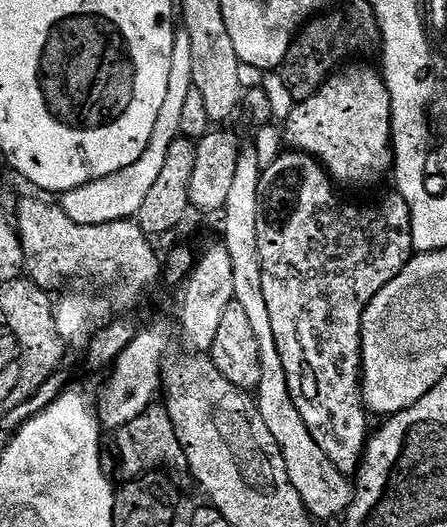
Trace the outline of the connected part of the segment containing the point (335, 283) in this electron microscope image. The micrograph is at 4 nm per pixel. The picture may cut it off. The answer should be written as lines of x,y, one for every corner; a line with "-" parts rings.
284,152
273,164
262,167
259,176
259,211
257,212
257,248
261,256
261,279
264,285
265,301
269,308
270,323
276,336
277,349
285,366
285,376
288,377
289,392
293,396
293,404
297,404
297,412
301,412
301,420
305,420
305,428
313,432
313,440
321,444
321,452
337,464
337,468
348,476
354,475
363,460
363,452
367,448
369,429
367,418
369,411
363,403
363,336
362,324
365,308
405,268
405,264
413,257
413,236
411,235
411,213
409,204
397,192
391,195
379,206
379,211
371,218
371,226
355,226
355,210
349,203
339,206
339,198
335,195
336,183
330,174
319,165
316,159
302,152

